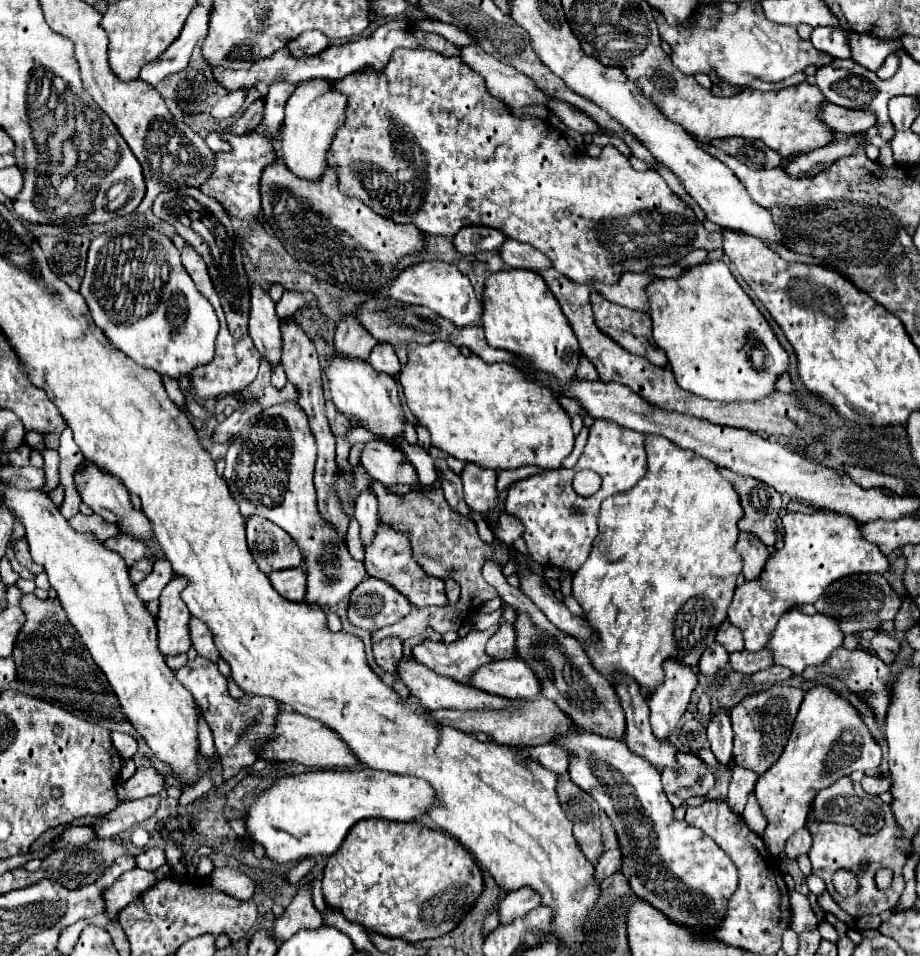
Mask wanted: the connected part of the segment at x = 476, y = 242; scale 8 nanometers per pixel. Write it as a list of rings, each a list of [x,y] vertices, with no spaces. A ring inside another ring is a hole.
[[[462,227],[454,237],[454,247],[460,253],[474,253],[474,251],[492,251],[500,247],[506,237],[498,229],[490,227]]]

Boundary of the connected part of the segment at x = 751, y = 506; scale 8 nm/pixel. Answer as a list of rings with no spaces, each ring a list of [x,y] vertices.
[[[720,469],[720,473],[734,485],[740,495],[744,517],[740,519],[738,529],[756,535],[766,547],[774,547],[778,541],[776,521],[782,509],[782,495],[776,493],[776,489],[770,485],[764,485],[752,477],[744,477],[728,469]]]

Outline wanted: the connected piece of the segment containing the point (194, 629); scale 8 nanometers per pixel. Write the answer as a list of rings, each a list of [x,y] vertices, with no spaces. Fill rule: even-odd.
[[[192,617],[192,621],[190,621],[190,639],[192,639],[192,645],[194,645],[194,649],[198,651],[200,657],[204,657],[212,663],[218,663],[220,655],[216,653],[214,637],[212,637],[212,631],[208,629],[208,625],[204,625],[204,621]]]

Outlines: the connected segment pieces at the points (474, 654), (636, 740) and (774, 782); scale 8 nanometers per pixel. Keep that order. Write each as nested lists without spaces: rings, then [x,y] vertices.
[[[504,605],[504,607],[502,607],[502,617],[500,617],[500,621],[498,621],[496,625],[492,625],[490,629],[486,629],[486,631],[472,629],[466,637],[462,637],[462,639],[458,639],[458,641],[454,641],[454,643],[436,643],[436,641],[430,641],[430,639],[428,639],[428,641],[422,641],[420,645],[416,645],[416,647],[412,649],[412,655],[414,655],[420,663],[424,663],[426,667],[430,667],[434,673],[444,675],[444,677],[454,679],[454,681],[460,681],[460,683],[466,683],[466,685],[472,685],[470,679],[472,679],[472,675],[476,673],[476,669],[480,669],[482,665],[488,665],[488,663],[494,661],[494,659],[484,651],[484,645],[486,645],[488,639],[500,629],[502,623],[516,623],[516,617],[518,617],[518,611],[516,611],[512,605]]]
[[[624,673],[616,675],[612,681],[612,687],[616,689],[616,695],[620,699],[620,707],[624,709],[624,717],[626,717],[626,731],[624,731],[624,743],[628,745],[628,749],[644,759],[648,759],[656,769],[662,767],[674,767],[676,759],[674,755],[678,753],[678,749],[670,743],[670,741],[660,741],[648,723],[648,705],[646,705],[646,697],[640,691],[640,685],[636,685],[636,681],[632,681],[632,677],[624,677]]]
[[[828,687],[810,689],[804,695],[784,753],[762,777],[758,777],[754,787],[754,795],[768,821],[762,837],[772,857],[778,859],[788,837],[804,827],[810,805],[820,789],[834,785],[836,779],[846,777],[852,771],[872,771],[880,761],[880,745],[870,737],[856,709]]]

